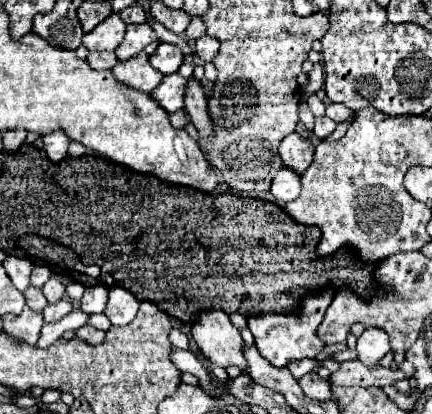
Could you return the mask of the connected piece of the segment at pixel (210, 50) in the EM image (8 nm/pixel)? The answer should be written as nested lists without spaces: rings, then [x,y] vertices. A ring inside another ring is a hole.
[[[202,36],[196,40],[196,56],[202,62],[212,62],[212,58],[218,54],[218,40],[212,36]]]

